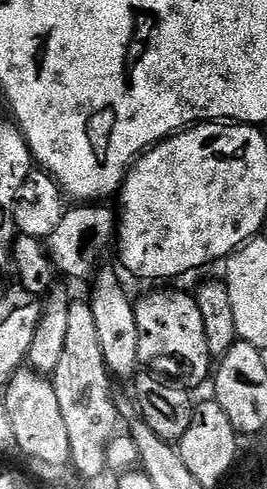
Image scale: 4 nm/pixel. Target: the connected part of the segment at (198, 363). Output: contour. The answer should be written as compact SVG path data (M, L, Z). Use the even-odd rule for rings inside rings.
M160 291L157 295L148 295L141 303L135 304L136 324L138 325L138 357L141 364L147 365L151 359L181 359L188 366L189 388L200 387L204 378L209 378L214 367L210 349L206 345L206 329L202 326L202 313L198 309L195 298L184 291Z

